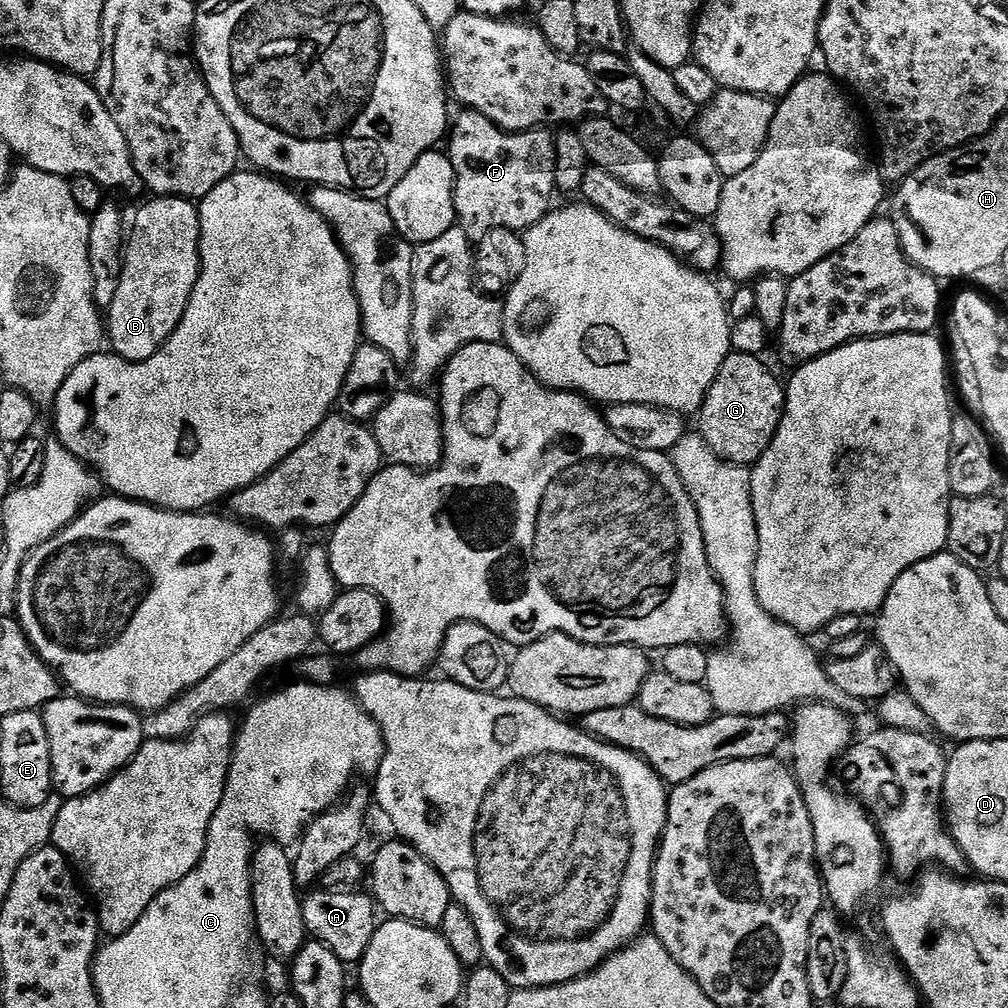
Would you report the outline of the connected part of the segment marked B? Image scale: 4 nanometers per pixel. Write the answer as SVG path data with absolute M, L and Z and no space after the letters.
M156 196L149 204L142 205L136 212L136 221L130 224L130 235L124 250L122 283L114 294L114 302L110 302L106 309L106 340L109 345L112 343L111 351L135 364L153 356L168 341L170 334L174 334L178 322L182 322L182 314L186 314L199 273L199 207L182 196Z

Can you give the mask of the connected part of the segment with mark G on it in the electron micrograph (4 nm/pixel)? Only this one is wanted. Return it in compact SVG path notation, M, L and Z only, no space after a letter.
M730 352L719 368L698 413L701 428L698 430L699 435L714 449L731 448L729 455L736 460L746 460L750 448L767 448L784 413L787 396L785 387L764 362L761 357Z

